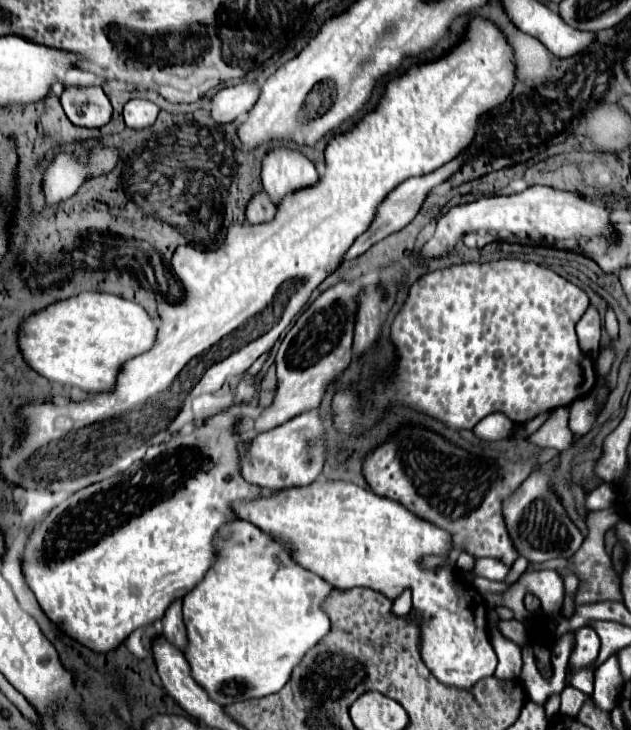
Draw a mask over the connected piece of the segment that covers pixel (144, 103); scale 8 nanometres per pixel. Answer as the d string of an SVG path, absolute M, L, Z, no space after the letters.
M131 99L123 107L125 123L131 129L143 129L153 125L157 115L159 115L159 107L147 99Z

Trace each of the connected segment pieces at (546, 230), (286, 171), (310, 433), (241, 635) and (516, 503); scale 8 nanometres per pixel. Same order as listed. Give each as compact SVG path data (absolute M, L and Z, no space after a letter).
M529 187L521 193L507 197L485 197L479 201L471 201L465 205L457 205L449 209L435 227L433 237L419 251L423 257L443 257L461 241L465 233L471 231L495 231L499 237L517 237L525 239L521 243L535 243L529 239L539 239L541 245L549 245L551 239L573 239L589 241L593 237L603 237L607 241L613 239L613 221L609 209L601 209L601 205L593 205L571 191L561 191L553 187Z
M275 145L261 159L263 189L279 205L281 197L301 187L317 183L319 175L307 155L295 145Z
M311 409L271 431L259 433L249 443L237 445L237 451L241 477L251 485L267 491L279 491L313 483L325 461L325 435L319 421L319 409Z
M229 521L227 525L221 527L219 535L217 535L217 559L213 563L213 567L209 567L209 571L205 573L203 581L199 581L191 593L187 593L183 597L183 623L185 623L185 631L187 631L187 647L185 647L185 659L191 667L191 677L197 681L199 687L203 687L209 695L209 699L217 701L219 705L231 705L235 701L245 701L245 699L253 699L253 697L265 697L271 693L277 693L287 681L289 681L289 673L293 671L293 665L297 665L297 661L301 661L301 657L313 647L317 645L317 641L321 641L321 637L325 637L325 633L329 633L329 619L325 617L325 613L321 611L321 601L331 593L331 585L327 581L323 581L321 577L317 577L315 573L309 573L307 569L299 567L289 553L275 543L273 539L269 539L269 535L265 535L261 529L257 529L255 525L251 525L249 521Z
M543 471L531 473L513 493L503 501L503 519L513 547L529 565L545 563L551 559L569 559L581 547L583 535L567 517L557 495L549 489Z

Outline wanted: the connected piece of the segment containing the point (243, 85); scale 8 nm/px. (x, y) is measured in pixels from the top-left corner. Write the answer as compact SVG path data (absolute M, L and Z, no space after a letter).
M241 81L233 87L221 89L211 99L211 117L215 123L231 123L245 117L245 113L257 103L261 87L257 81Z

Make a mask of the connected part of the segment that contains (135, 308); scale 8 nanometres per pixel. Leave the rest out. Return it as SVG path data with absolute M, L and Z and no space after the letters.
M85 291L25 317L17 333L17 343L27 365L51 383L97 393L109 391L115 385L119 367L127 359L153 347L155 333L157 327L141 305L109 293Z

